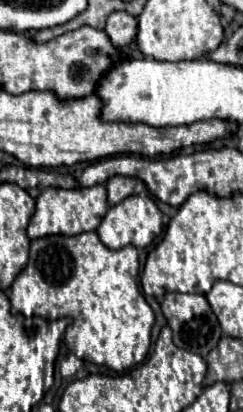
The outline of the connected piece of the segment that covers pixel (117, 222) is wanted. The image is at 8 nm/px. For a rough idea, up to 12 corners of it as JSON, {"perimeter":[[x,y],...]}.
{"perimeter":[[132,195],[108,209],[96,229],[112,251],[142,249],[162,235],[150,197]]}

